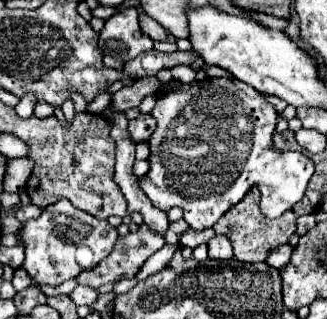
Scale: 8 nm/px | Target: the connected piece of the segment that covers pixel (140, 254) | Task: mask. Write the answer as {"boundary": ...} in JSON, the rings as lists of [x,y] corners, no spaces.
{"boundary":[[[139,226],[137,232],[129,232],[127,236],[119,236],[115,250],[109,258],[99,262],[99,266],[91,268],[89,272],[83,272],[77,276],[79,284],[99,288],[107,282],[119,280],[119,278],[133,278],[137,270],[143,266],[143,262],[161,246],[165,244],[165,238],[159,234],[151,234],[147,226]]]}

